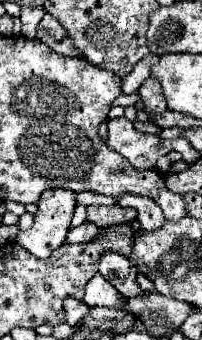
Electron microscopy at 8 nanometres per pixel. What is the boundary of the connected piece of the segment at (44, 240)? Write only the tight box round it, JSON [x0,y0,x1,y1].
[16,190,76,258]

